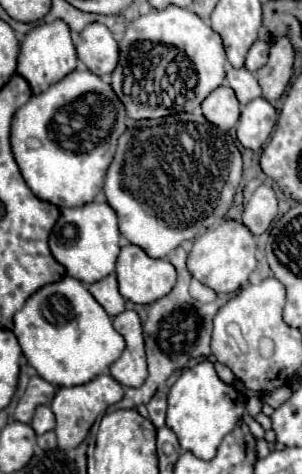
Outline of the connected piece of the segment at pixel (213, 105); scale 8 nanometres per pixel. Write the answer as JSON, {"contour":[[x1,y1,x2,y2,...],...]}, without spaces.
{"contour":[[221,85,209,93,209,97,201,103,201,109,205,119,223,131,233,129,239,119,239,101,229,85]]}

